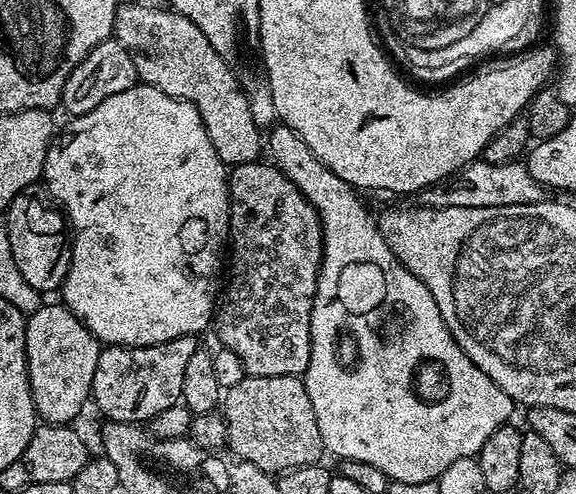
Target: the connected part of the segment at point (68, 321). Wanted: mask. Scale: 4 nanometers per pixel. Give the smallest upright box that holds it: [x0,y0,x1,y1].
[25,303,102,424]

